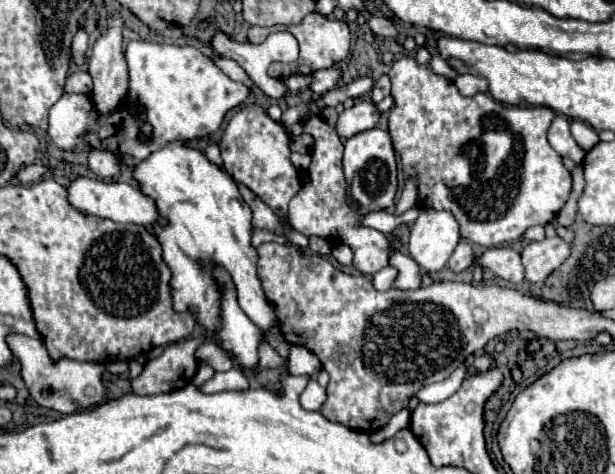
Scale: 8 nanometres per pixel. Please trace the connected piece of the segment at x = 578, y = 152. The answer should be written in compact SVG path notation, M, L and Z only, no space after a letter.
M556 115L548 129L548 141L552 149L556 149L562 157L570 157L576 163L582 163L584 151L576 145L576 141L570 135L570 119L564 115Z

